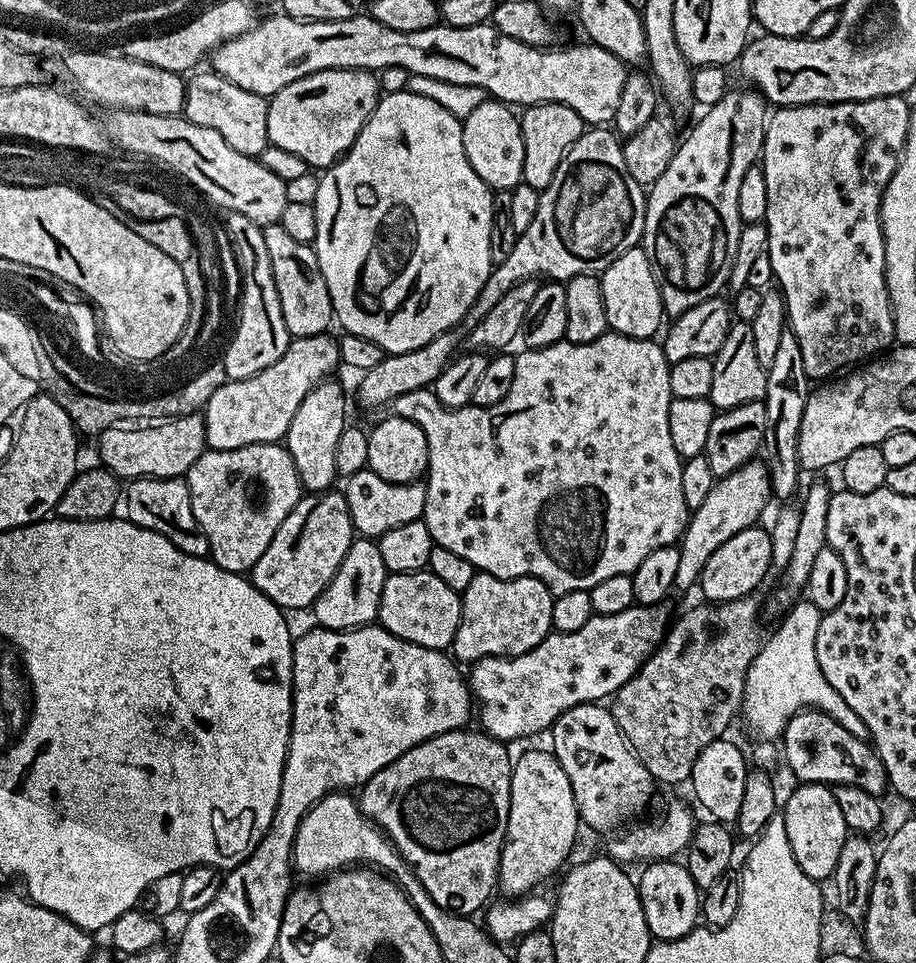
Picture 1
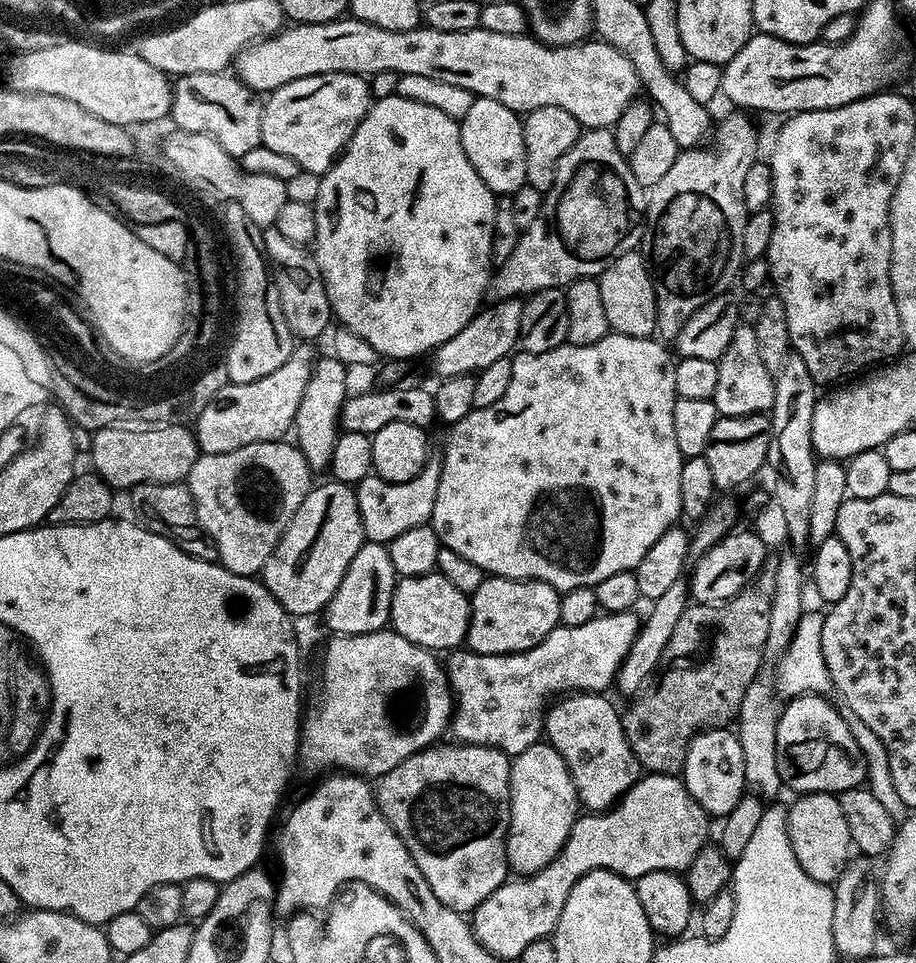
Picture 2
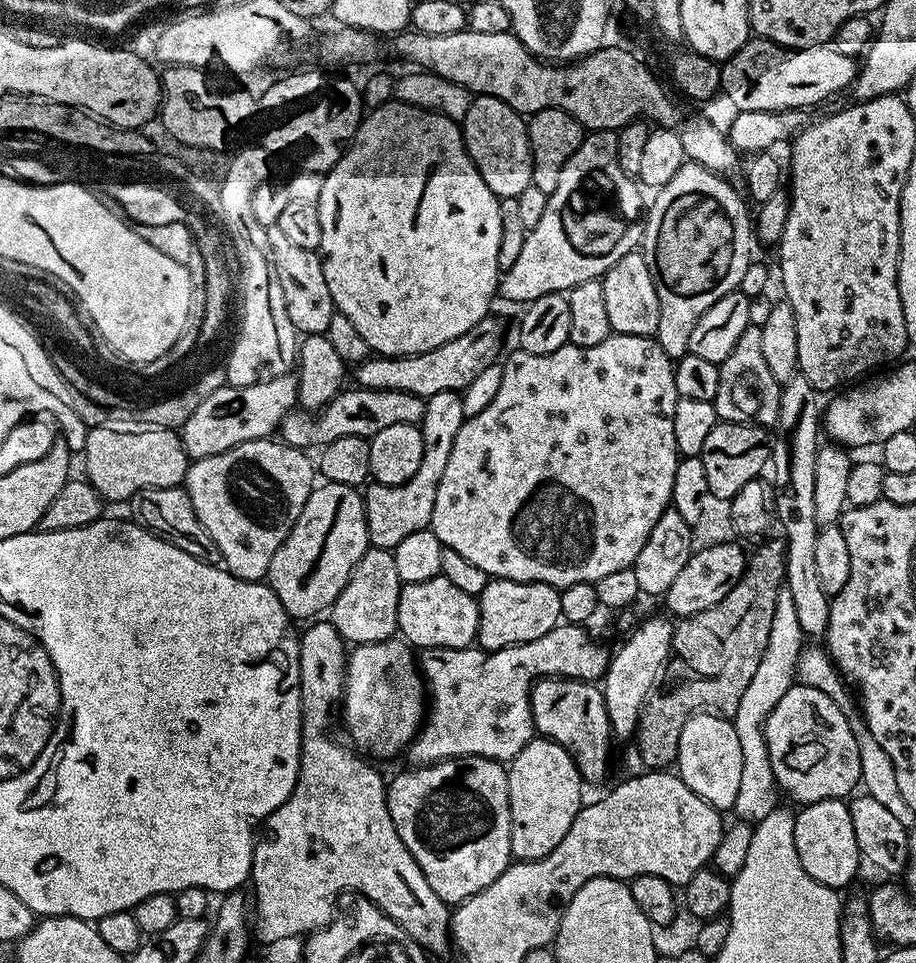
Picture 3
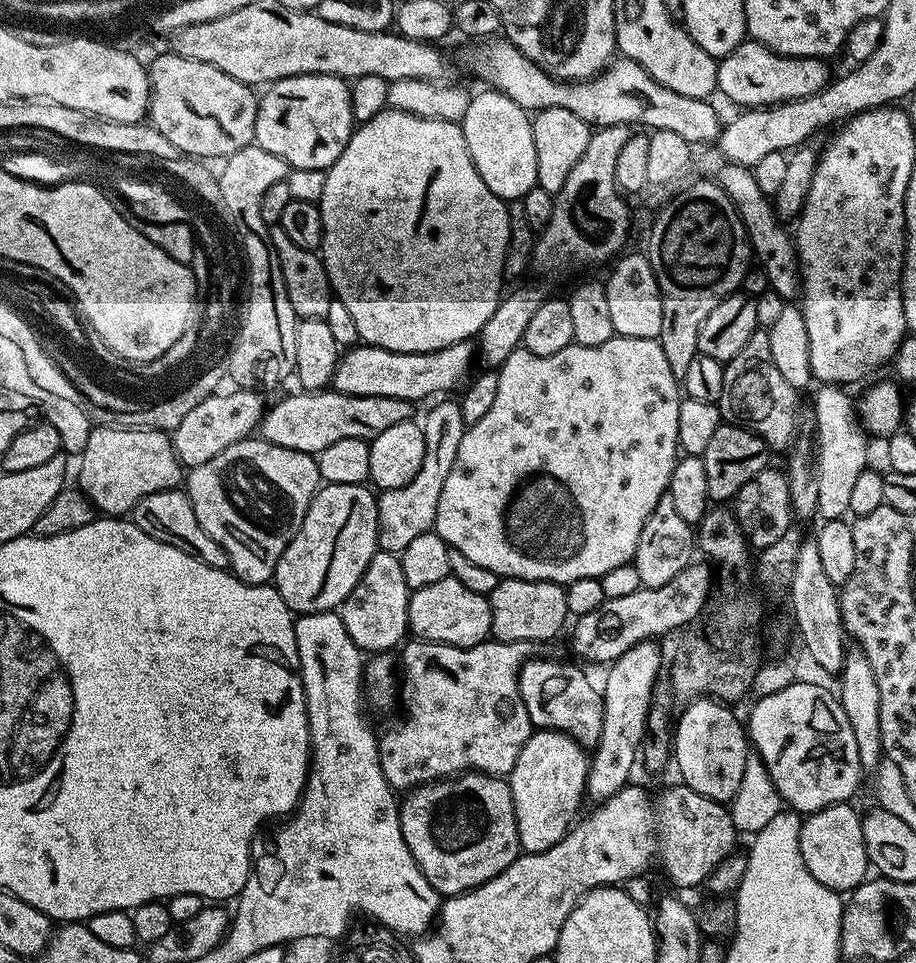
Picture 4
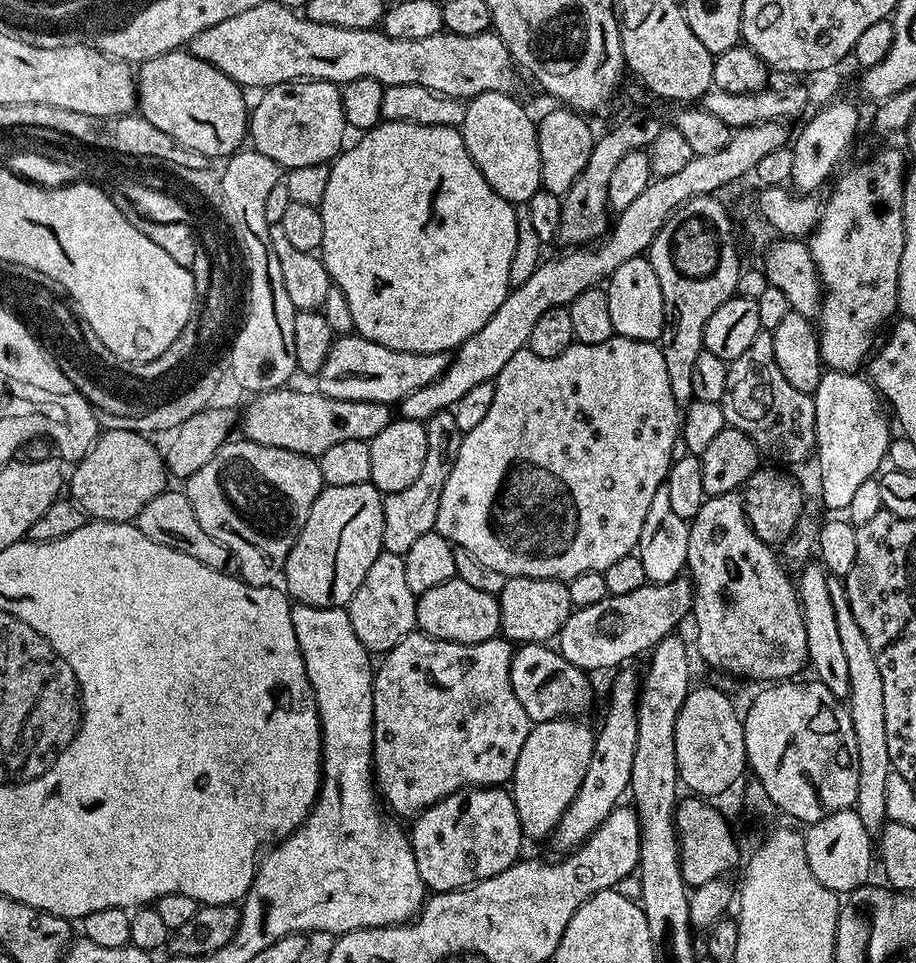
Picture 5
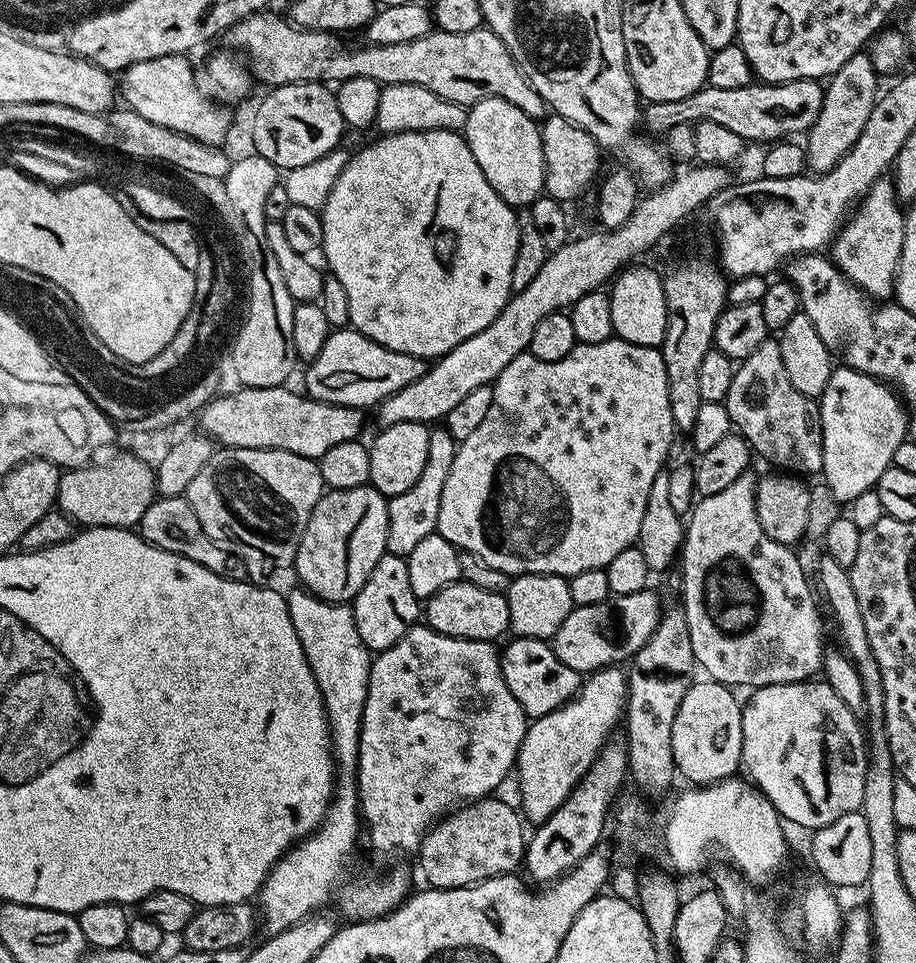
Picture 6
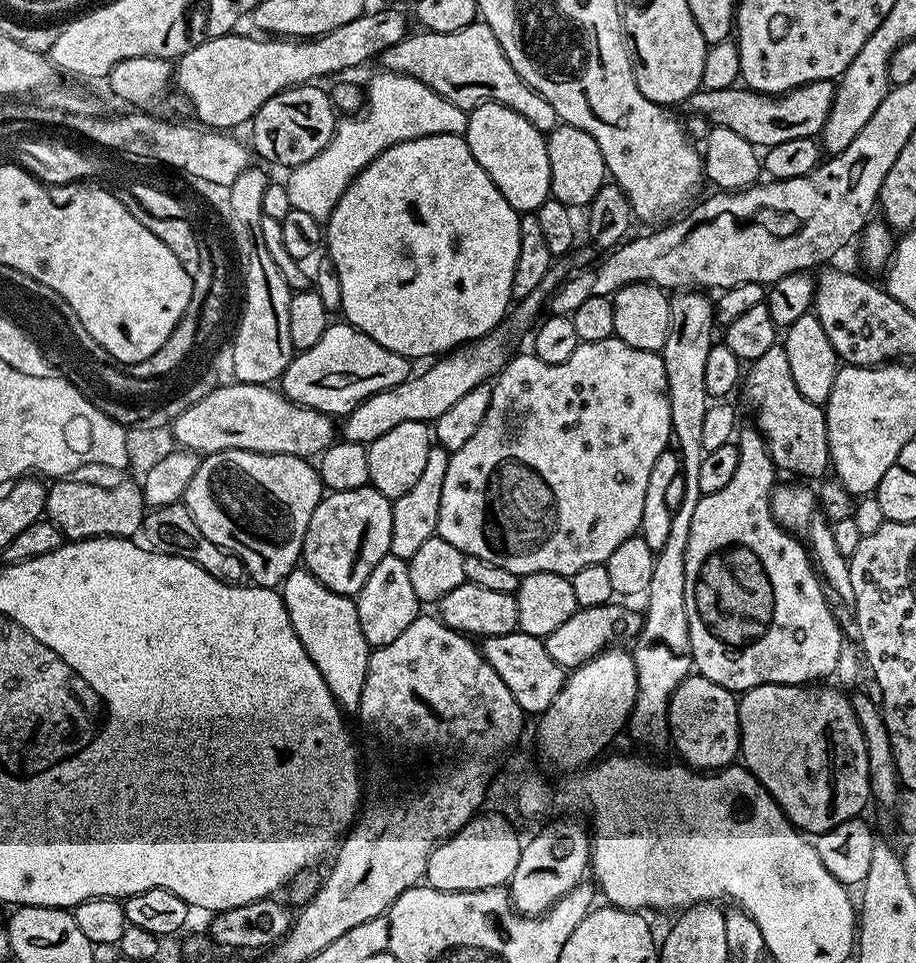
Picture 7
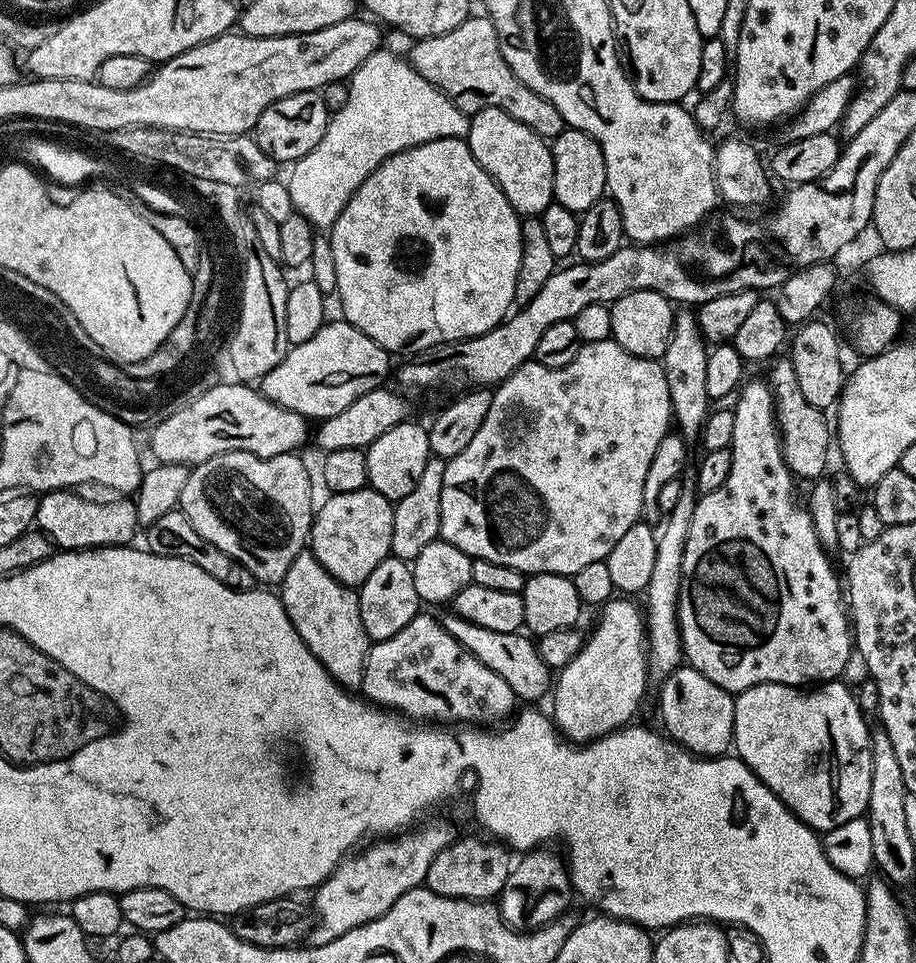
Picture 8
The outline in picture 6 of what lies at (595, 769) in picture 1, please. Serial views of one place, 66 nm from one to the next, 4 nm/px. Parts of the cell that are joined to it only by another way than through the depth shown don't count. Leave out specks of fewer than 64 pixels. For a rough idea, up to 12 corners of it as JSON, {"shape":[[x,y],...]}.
{"shape":[[512,638],[500,652],[510,694],[529,718],[580,691],[581,673],[551,643]]}

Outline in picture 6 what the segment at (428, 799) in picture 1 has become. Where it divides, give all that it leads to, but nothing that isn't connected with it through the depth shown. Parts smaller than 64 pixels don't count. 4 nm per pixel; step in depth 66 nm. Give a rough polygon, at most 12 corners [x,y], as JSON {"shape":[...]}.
{"shape":[[496,799],[433,824],[418,849],[431,887],[515,873],[525,821]]}

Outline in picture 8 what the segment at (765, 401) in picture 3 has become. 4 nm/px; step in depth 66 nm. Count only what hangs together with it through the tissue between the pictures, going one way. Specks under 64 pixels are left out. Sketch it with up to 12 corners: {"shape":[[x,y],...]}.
{"shape":[[794,362],[766,373],[793,477],[828,468],[830,420],[802,394]]}

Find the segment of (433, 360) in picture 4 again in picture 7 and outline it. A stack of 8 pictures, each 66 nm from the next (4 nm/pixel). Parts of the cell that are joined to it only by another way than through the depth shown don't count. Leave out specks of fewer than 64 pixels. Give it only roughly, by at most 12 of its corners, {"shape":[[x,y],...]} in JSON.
{"shape":[[329,323],[278,381],[333,418],[398,386],[409,357]]}

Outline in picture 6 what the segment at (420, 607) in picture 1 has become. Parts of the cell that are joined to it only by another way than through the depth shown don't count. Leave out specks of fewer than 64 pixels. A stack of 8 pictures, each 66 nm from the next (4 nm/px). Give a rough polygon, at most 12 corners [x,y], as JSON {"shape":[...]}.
{"shape":[[461,579],[422,620],[450,638],[496,642],[509,631],[504,592]]}

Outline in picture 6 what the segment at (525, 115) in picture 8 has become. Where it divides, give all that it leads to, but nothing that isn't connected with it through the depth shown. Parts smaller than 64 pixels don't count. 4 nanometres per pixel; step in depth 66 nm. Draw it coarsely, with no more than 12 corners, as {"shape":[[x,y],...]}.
{"shape":[[272,10],[227,47],[267,86],[365,76],[465,106],[545,102],[487,26],[347,48]]}

